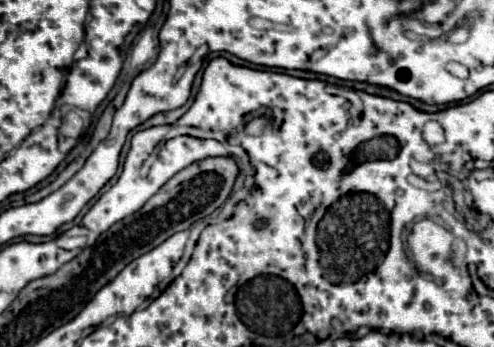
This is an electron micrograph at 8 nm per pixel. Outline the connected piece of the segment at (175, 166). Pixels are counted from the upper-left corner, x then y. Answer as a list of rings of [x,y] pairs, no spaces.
[[[166,125],[152,126],[148,130],[140,130],[132,136],[132,146],[124,160],[123,172],[118,181],[108,192],[104,192],[98,198],[98,202],[88,210],[82,219],[82,228],[84,228],[88,246],[93,246],[98,237],[118,220],[122,220],[128,214],[134,214],[134,210],[140,210],[146,204],[146,200],[150,196],[154,196],[176,172],[180,172],[182,168],[190,166],[193,162],[216,156],[216,140],[202,140],[188,135],[168,140],[162,150],[156,148],[166,132],[168,132]]]

